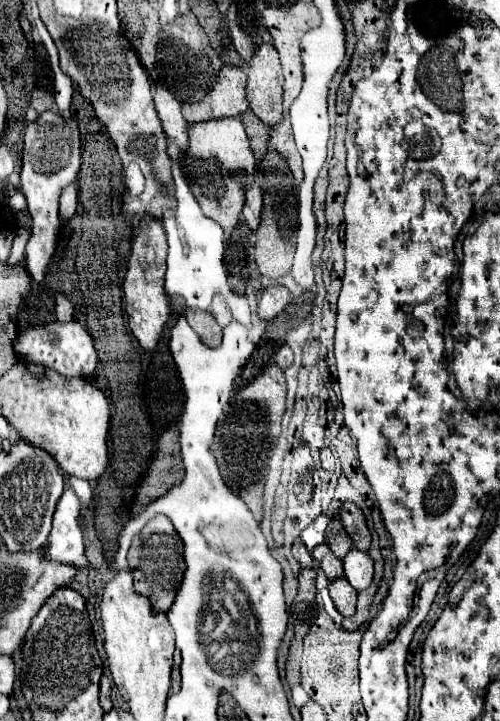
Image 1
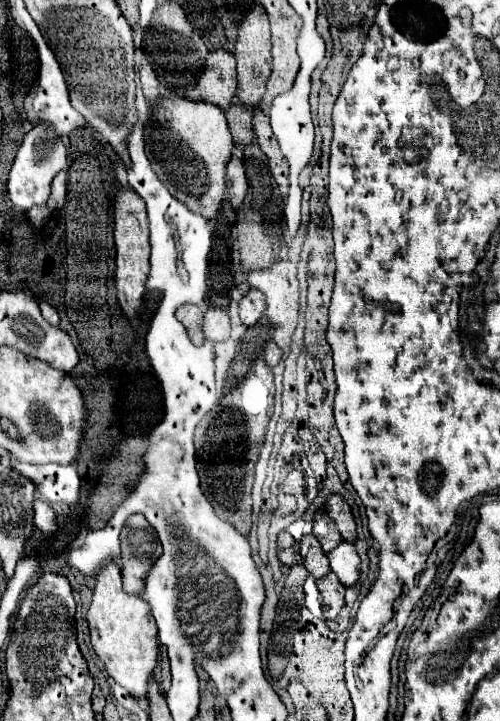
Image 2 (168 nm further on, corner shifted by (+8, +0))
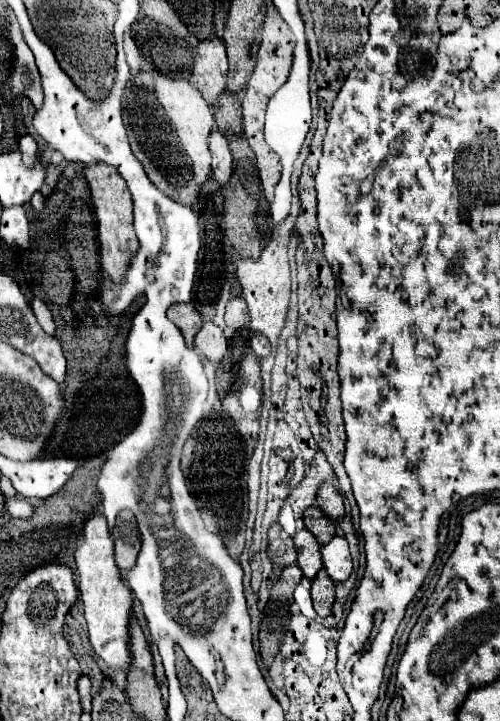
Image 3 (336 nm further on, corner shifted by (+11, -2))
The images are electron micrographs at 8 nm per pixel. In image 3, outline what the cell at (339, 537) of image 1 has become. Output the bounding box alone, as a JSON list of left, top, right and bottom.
[302,506,336,544]

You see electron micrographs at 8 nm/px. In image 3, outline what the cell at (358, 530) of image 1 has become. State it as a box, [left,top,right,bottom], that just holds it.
[316,482,344,520]

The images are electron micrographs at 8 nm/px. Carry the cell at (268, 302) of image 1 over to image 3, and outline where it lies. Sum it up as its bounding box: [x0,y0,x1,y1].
[224,298,248,330]

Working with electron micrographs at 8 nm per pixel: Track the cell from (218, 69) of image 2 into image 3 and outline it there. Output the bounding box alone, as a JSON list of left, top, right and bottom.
[190,38,228,104]

